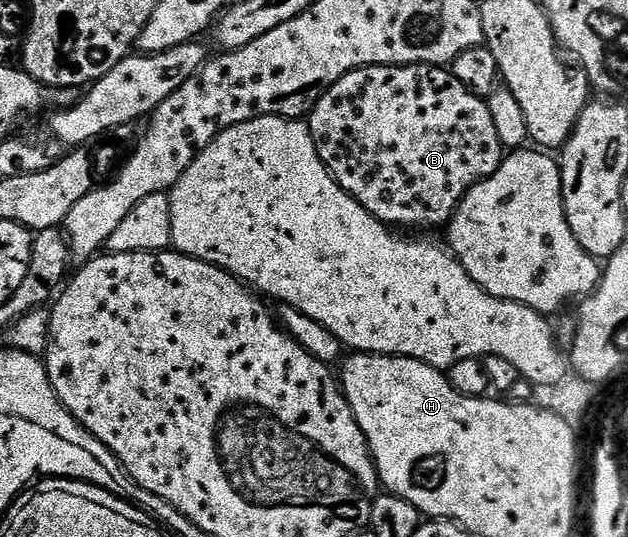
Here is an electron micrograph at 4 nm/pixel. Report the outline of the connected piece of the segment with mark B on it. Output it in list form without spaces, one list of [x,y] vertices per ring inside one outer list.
[[[366,66],[364,70],[349,72],[344,78],[324,89],[323,95],[311,109],[309,125],[313,144],[317,148],[317,156],[321,156],[325,168],[335,177],[335,183],[349,196],[353,196],[353,200],[357,200],[357,204],[361,204],[361,208],[369,211],[378,222],[391,228],[396,228],[395,226],[446,227],[451,217],[455,215],[459,201],[477,183],[491,178],[505,157],[505,148],[497,136],[497,128],[493,124],[493,116],[489,113],[486,101],[478,98],[469,88],[465,88],[465,84],[461,84],[461,80],[457,80],[457,76],[453,76],[450,69],[441,66]]]

